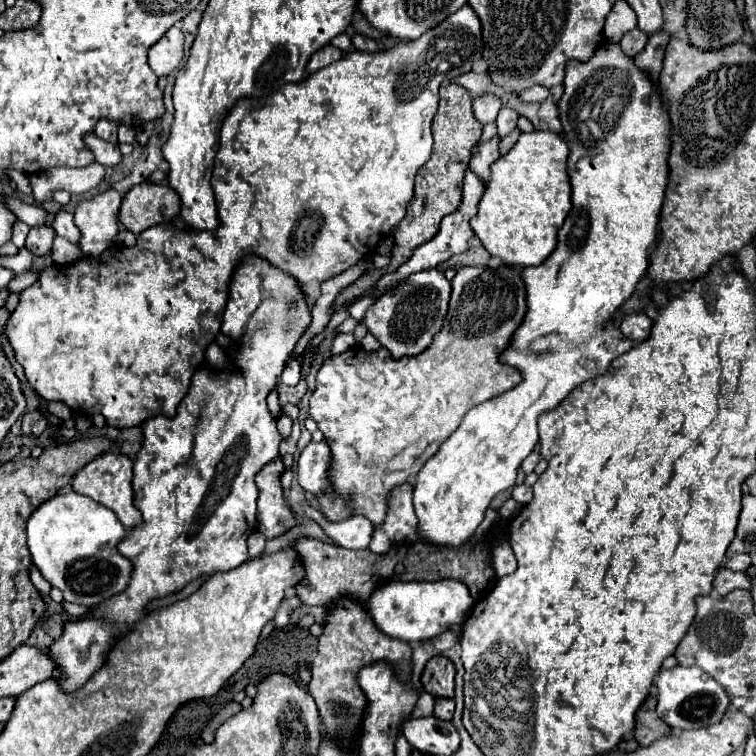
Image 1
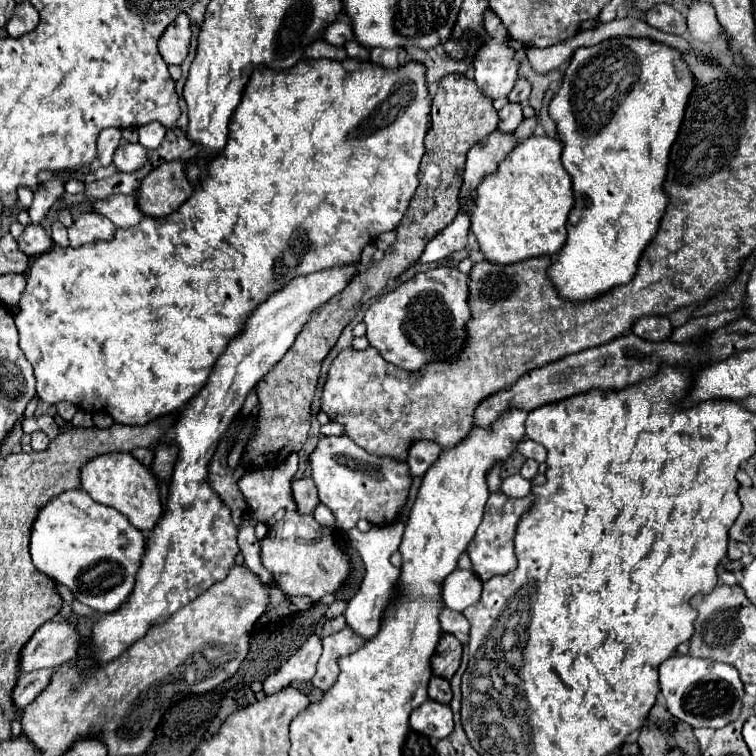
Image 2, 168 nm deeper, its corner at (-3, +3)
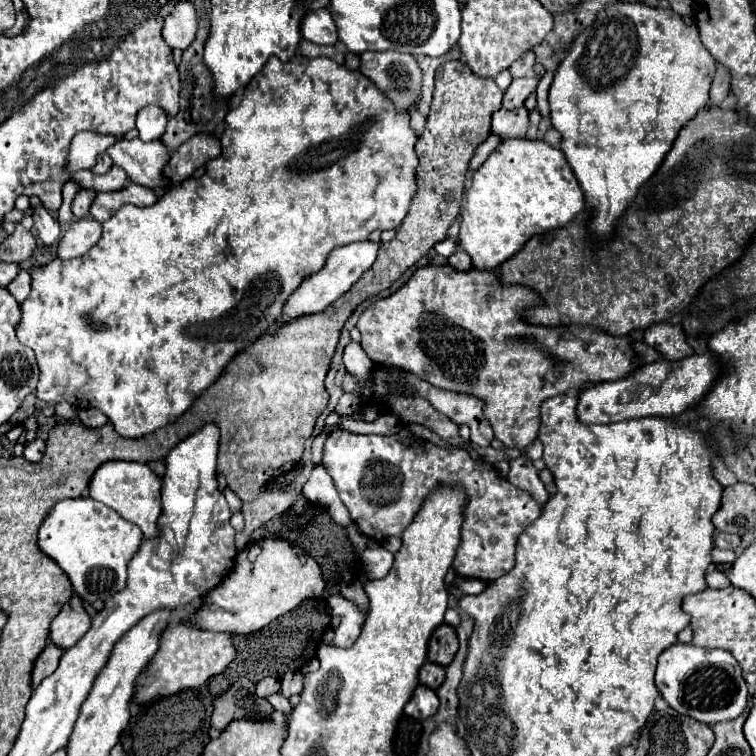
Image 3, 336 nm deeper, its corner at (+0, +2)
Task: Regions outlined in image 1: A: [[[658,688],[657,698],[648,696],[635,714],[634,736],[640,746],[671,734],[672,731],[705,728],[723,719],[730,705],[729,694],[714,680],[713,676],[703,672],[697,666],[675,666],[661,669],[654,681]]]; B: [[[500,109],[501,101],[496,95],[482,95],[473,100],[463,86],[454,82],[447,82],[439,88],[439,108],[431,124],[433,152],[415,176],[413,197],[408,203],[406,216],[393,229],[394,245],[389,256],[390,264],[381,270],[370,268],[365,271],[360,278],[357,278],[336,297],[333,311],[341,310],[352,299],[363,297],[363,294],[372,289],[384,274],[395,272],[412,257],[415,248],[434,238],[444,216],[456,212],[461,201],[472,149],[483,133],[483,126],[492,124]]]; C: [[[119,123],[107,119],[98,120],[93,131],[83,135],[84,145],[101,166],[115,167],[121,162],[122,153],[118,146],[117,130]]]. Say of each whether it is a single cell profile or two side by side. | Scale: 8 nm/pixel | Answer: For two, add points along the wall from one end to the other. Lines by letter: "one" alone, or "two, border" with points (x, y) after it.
A: two, border (657, 698), (655, 708), (657, 715), (672, 730)
B: two, border (473, 100), (473, 116), (482, 126)
C: two, border (93, 130), (101, 138), (117, 145)

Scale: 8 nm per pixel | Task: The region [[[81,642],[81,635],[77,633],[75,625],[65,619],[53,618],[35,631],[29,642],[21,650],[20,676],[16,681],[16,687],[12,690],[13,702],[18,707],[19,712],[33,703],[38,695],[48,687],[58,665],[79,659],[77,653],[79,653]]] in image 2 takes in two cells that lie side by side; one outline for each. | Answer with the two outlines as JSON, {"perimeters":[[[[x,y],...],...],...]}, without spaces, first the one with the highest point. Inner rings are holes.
{"perimeters":[[[[53,618],[41,625],[20,653],[20,674],[40,669],[56,669],[58,665],[79,659],[81,635],[71,621]]],[[[54,668],[20,674],[18,681],[16,681],[16,687],[12,690],[13,702],[18,707],[19,712],[37,699],[38,695],[48,687],[54,674]]]]}

